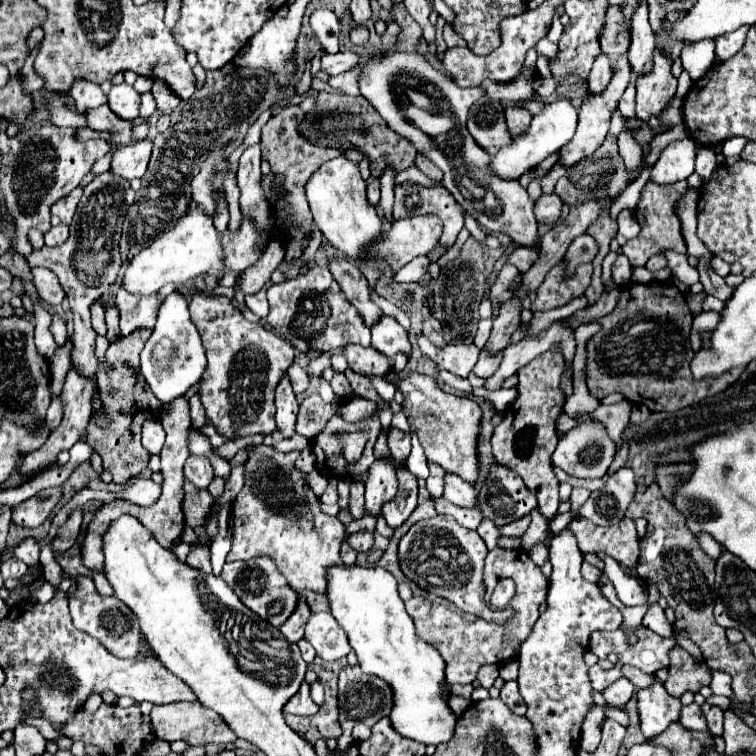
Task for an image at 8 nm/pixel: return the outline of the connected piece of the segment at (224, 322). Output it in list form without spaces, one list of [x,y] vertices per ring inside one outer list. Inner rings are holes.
[[[196,294],[190,302],[190,314],[192,322],[198,326],[208,358],[206,372],[202,374],[202,386],[198,390],[208,422],[226,438],[272,432],[276,428],[274,388],[294,360],[294,348],[290,342],[260,324],[248,322],[224,294]]]

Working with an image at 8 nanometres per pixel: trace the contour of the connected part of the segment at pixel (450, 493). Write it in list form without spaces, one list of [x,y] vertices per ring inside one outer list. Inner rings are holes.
[[[444,472],[444,492],[442,498],[458,506],[476,506],[478,494],[472,490],[472,484],[466,484],[460,476]]]

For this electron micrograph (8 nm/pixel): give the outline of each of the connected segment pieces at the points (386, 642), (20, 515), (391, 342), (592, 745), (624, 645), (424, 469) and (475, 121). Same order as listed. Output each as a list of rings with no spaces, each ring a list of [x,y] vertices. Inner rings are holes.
[[[338,564],[326,568],[326,582],[330,612],[346,632],[362,672],[380,676],[394,690],[394,708],[390,714],[394,728],[402,736],[422,744],[438,746],[450,742],[454,736],[456,714],[440,694],[446,664],[434,646],[416,636],[414,622],[398,596],[396,578],[380,566],[366,568],[358,564]]]
[[[48,488],[12,508],[12,522],[20,526],[40,526],[60,498],[60,488]]]
[[[380,316],[372,326],[372,346],[388,356],[394,358],[398,352],[410,354],[410,342],[408,342],[408,332],[398,324],[396,318],[392,316]]]
[[[598,705],[590,708],[581,728],[580,748],[594,752],[601,740],[600,723],[605,718],[604,710]]]
[[[620,624],[614,632],[592,632],[590,634],[590,652],[594,652],[602,660],[610,660],[614,664],[630,664],[640,668],[646,674],[654,674],[660,668],[666,668],[668,650],[674,646],[672,638],[662,638],[646,626],[634,628],[636,644],[630,644],[628,632],[624,624]]]
[[[412,432],[410,433],[410,437],[412,440],[412,449],[406,460],[406,466],[418,479],[422,478],[426,480],[430,473],[427,458],[417,434]]]
[[[486,96],[470,108],[468,130],[490,156],[494,156],[500,146],[512,142],[504,122],[504,106]]]

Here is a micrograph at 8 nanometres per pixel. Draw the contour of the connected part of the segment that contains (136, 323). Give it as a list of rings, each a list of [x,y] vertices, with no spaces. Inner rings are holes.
[[[120,288],[116,294],[116,306],[120,310],[120,332],[122,336],[128,336],[136,328],[154,328],[160,298],[158,294],[130,296],[130,292]]]

